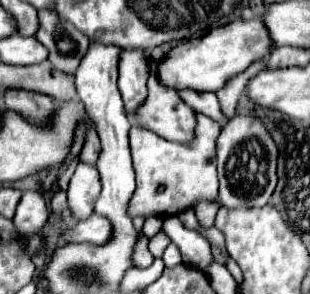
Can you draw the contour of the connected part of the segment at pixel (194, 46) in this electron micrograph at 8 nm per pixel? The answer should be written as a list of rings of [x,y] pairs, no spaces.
[[[258,18],[236,20],[226,26],[212,28],[208,34],[192,40],[184,40],[174,46],[156,66],[156,76],[162,86],[172,90],[198,90],[198,92],[216,92],[228,78],[246,70],[256,60],[262,60],[270,52],[270,36],[266,34]]]

